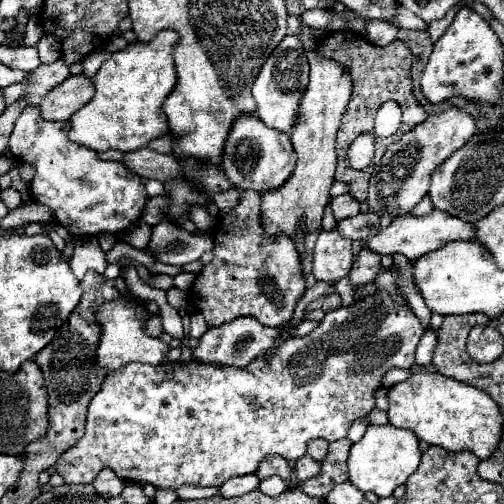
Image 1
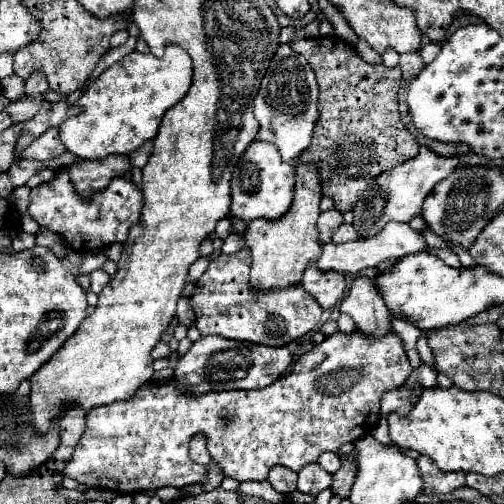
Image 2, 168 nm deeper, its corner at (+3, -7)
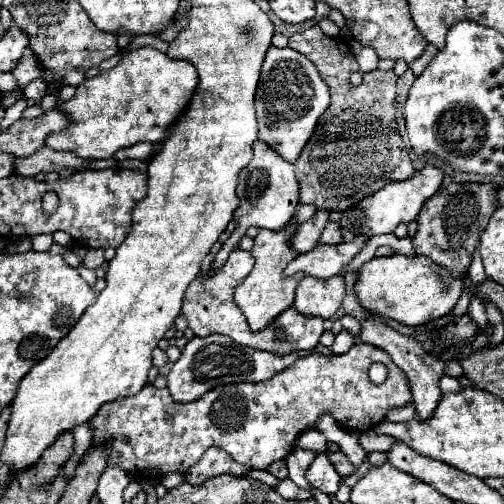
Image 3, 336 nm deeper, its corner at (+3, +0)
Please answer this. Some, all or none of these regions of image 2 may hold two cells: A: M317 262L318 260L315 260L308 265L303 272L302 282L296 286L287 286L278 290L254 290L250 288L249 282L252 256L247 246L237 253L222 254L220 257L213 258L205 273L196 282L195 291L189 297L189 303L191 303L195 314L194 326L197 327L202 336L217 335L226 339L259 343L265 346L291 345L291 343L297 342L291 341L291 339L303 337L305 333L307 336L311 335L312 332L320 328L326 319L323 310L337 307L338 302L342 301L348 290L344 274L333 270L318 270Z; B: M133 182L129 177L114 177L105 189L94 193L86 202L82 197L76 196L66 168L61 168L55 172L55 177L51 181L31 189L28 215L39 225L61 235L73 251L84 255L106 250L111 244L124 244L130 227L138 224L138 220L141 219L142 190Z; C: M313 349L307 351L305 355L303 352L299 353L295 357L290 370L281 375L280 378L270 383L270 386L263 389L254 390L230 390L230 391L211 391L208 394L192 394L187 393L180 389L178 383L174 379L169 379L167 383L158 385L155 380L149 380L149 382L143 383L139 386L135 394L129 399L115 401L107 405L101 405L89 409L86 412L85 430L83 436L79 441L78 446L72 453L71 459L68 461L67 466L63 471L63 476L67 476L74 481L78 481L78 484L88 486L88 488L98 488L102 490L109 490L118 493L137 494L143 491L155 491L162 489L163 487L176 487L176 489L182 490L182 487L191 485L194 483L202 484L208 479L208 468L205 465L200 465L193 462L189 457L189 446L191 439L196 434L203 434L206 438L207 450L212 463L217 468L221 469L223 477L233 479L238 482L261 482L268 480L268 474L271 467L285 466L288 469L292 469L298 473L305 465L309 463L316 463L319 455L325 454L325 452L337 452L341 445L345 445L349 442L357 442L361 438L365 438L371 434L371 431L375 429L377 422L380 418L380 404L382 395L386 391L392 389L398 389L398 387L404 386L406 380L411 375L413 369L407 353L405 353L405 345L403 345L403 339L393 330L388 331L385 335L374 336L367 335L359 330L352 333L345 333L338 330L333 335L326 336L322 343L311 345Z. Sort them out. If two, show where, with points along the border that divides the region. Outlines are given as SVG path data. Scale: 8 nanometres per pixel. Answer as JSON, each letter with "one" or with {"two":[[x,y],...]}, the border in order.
{"A":{"two":[[302,282],[304,289],[322,310]]},"B":"one","C":"one"}

